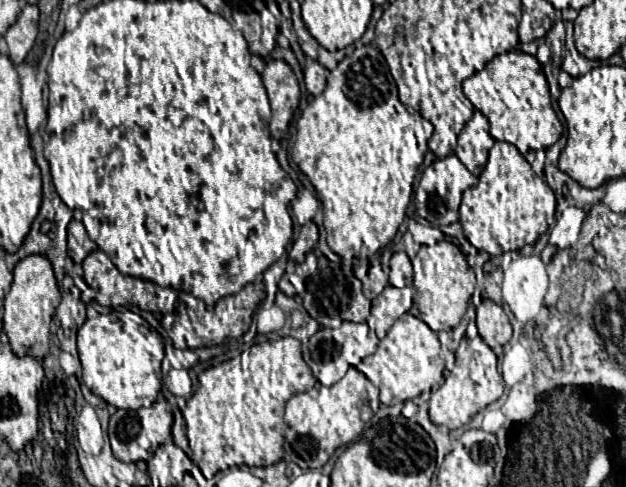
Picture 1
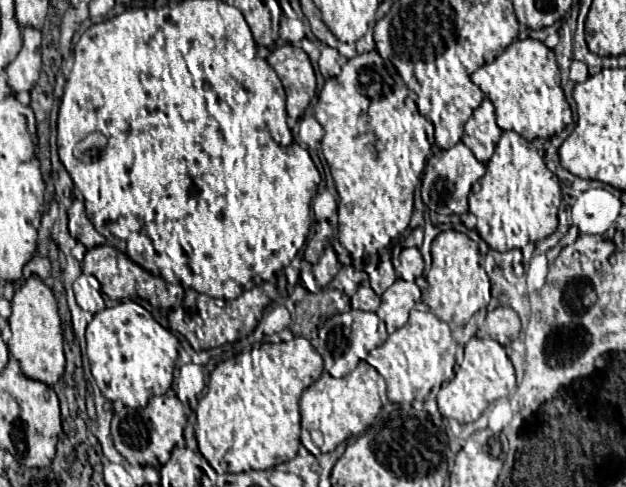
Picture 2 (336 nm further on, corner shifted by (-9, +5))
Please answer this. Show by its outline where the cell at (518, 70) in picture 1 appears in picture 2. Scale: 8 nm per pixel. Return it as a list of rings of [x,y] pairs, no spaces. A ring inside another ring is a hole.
[[[516,39],[498,59],[480,67],[472,75],[472,81],[492,101],[498,127],[504,131],[516,131],[526,141],[554,137],[572,123],[572,111],[560,87],[560,69],[556,65],[554,51],[540,41]]]

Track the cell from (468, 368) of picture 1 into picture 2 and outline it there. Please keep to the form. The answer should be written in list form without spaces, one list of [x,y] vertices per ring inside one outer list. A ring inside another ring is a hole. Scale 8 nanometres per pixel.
[[[472,337],[464,347],[464,361],[456,369],[456,377],[442,385],[438,393],[438,407],[442,417],[458,419],[460,423],[476,421],[484,409],[500,397],[506,397],[510,389],[516,387],[514,367],[504,351],[504,347],[494,339]]]

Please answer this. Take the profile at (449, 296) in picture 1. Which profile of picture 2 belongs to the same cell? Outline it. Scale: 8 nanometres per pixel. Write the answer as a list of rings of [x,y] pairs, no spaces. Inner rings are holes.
[[[444,231],[432,241],[432,267],[426,275],[428,281],[428,307],[448,325],[466,325],[470,317],[486,307],[491,299],[491,283],[480,265],[478,243],[458,231]]]

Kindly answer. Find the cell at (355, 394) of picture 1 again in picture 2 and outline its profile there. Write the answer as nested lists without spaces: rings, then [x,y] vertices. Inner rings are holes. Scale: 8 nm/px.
[[[360,361],[352,373],[340,379],[334,379],[324,371],[322,377],[302,393],[300,441],[315,456],[330,453],[346,439],[360,435],[387,402],[387,386],[383,377],[366,361]]]

